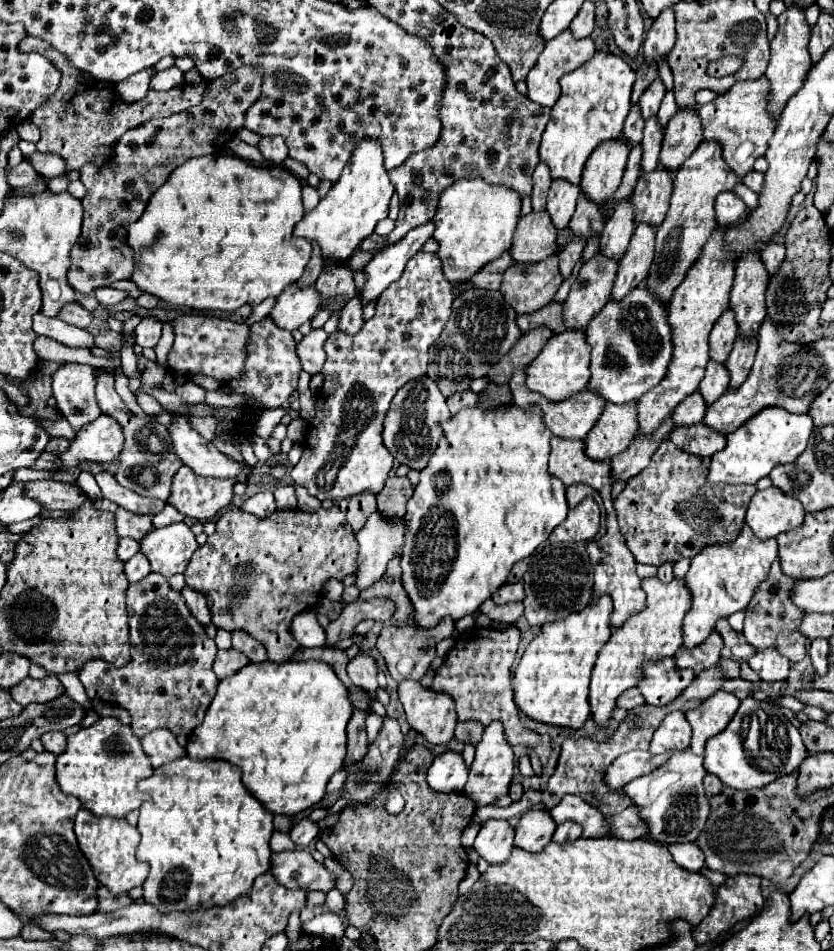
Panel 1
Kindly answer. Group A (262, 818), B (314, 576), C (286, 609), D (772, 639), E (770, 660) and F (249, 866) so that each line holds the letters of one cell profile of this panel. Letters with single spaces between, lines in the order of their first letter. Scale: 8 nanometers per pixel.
A F
B C
D
E

